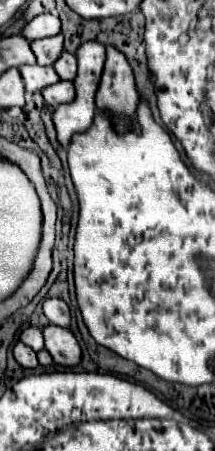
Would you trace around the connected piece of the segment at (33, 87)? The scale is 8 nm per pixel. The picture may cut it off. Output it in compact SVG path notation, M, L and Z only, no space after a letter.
M21 66L19 68L23 82L25 82L25 90L27 92L39 92L51 84L57 84L61 78L57 76L57 72L53 70L53 66Z

